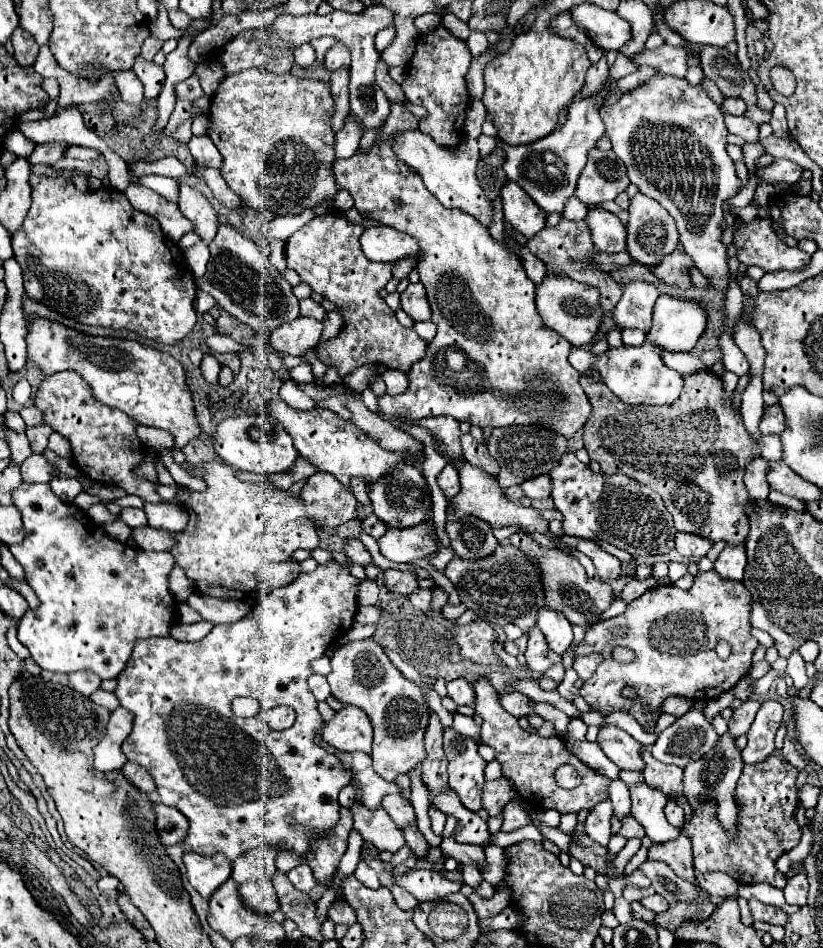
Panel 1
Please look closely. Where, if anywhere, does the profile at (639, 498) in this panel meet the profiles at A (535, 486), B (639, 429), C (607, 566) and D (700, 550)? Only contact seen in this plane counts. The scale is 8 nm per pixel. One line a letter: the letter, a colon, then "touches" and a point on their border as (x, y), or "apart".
A: touches (551, 484)
B: touches (651, 488)
C: touches (579, 537)
D: touches (674, 540)

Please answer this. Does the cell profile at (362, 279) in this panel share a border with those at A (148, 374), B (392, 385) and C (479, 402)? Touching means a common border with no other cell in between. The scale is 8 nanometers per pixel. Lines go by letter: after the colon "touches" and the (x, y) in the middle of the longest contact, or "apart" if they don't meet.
A: apart
B: touches (394, 368)
C: touches (417, 359)

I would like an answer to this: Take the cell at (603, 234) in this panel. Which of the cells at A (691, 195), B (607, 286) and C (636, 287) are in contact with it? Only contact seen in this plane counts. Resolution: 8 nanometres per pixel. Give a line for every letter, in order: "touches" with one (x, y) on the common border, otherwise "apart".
A: apart
B: touches (591, 235)
C: apart

